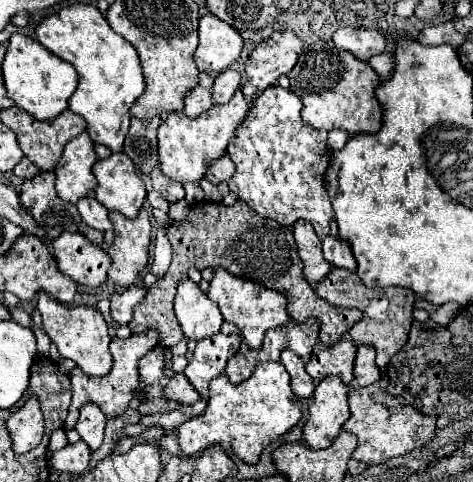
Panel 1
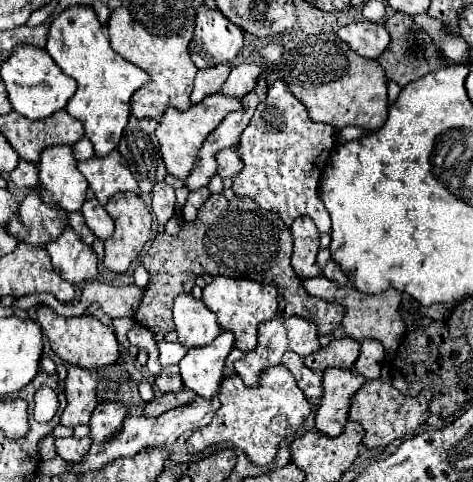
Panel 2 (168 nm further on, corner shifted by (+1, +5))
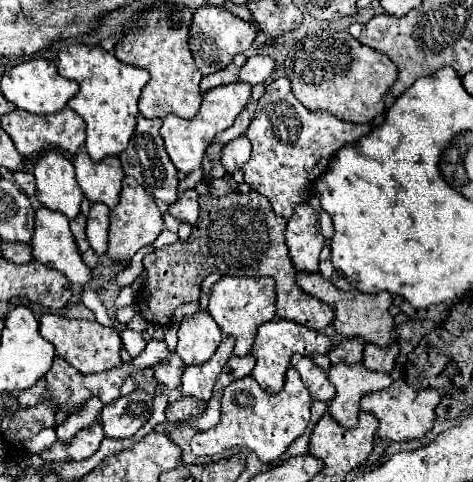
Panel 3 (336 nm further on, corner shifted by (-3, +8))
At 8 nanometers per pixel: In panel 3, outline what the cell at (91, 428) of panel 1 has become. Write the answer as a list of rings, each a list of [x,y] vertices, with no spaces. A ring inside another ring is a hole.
[[[134,390],[102,408],[102,426],[108,438],[130,438],[152,416],[154,396],[146,390]]]

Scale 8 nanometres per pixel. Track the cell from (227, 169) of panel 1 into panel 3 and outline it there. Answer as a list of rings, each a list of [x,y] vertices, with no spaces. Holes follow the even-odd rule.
[[[240,136],[232,142],[228,142],[222,150],[222,164],[228,172],[236,172],[238,168],[242,168],[246,164],[246,160],[250,158],[250,140],[246,136]]]

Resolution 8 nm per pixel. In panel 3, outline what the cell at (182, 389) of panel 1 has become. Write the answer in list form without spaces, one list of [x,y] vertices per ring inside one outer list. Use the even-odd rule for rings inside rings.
[[[172,352],[172,356],[168,356],[168,360],[154,364],[152,370],[154,370],[154,378],[160,384],[164,384],[170,390],[176,390],[180,386],[180,376],[184,372],[184,364],[182,364],[180,356],[176,352]]]

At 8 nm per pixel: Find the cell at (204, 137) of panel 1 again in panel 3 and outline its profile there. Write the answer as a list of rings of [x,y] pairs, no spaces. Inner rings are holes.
[[[234,82],[234,84],[224,84],[224,86],[218,86],[218,88],[212,88],[212,90],[208,90],[204,94],[202,108],[200,108],[200,112],[192,120],[184,120],[184,118],[174,116],[174,114],[170,114],[168,118],[162,120],[160,136],[162,136],[162,140],[166,144],[166,152],[168,152],[170,160],[172,160],[172,164],[180,172],[190,174],[192,170],[200,168],[204,152],[206,152],[208,144],[212,142],[214,134],[232,126],[236,116],[250,102],[250,90],[252,90],[252,86],[244,84],[244,82]]]

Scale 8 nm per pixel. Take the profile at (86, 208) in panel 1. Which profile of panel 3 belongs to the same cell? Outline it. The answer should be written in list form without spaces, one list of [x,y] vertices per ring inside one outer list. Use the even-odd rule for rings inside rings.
[[[92,204],[88,222],[86,222],[86,236],[90,242],[90,248],[102,256],[106,252],[108,244],[108,226],[110,226],[110,208],[104,204]]]

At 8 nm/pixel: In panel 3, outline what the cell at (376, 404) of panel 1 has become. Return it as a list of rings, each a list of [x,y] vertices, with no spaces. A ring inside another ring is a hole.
[[[398,380],[390,388],[366,394],[362,398],[362,410],[372,412],[380,420],[376,436],[382,440],[390,440],[390,442],[406,442],[406,440],[414,440],[414,438],[424,438],[426,432],[432,428],[432,422],[436,418],[434,408],[438,404],[440,404],[440,394],[436,390],[416,392],[404,380]]]

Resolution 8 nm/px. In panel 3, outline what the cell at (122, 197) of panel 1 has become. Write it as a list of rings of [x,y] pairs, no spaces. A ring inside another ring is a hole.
[[[80,148],[72,162],[76,168],[76,182],[84,196],[90,202],[102,202],[108,208],[114,208],[118,204],[124,178],[120,160],[116,156],[108,156],[100,162],[92,162],[88,152]]]

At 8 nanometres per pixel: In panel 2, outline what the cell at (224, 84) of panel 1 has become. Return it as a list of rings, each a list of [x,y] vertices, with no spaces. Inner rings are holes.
[[[236,65],[236,67],[232,67],[220,93],[242,99],[246,93],[250,93],[254,89],[256,79],[262,73],[264,73],[264,69],[260,65]]]

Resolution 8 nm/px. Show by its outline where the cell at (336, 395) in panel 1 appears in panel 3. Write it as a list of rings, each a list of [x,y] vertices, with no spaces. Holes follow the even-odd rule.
[[[336,364],[330,374],[330,382],[336,386],[336,398],[330,402],[328,412],[344,428],[354,428],[360,412],[360,398],[364,394],[384,390],[392,384],[390,374],[372,372],[364,364]]]

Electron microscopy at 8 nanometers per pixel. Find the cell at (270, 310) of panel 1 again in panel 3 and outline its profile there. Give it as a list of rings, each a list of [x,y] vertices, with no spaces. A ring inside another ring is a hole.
[[[222,276],[210,294],[208,312],[224,334],[234,336],[234,340],[236,340],[234,354],[246,356],[252,350],[252,342],[256,338],[258,326],[264,322],[270,322],[276,316],[274,302],[276,302],[276,292],[274,292],[274,280],[272,278],[266,278],[266,276],[262,276],[262,278]]]

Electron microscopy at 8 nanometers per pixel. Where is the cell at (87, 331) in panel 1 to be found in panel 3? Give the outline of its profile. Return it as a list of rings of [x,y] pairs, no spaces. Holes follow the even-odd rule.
[[[42,314],[42,318],[40,318],[40,334],[50,344],[54,344],[56,354],[62,356],[80,374],[104,372],[104,370],[110,370],[110,368],[122,364],[122,358],[120,358],[120,350],[122,350],[120,334],[110,326],[98,324],[96,320],[94,322],[68,320],[68,318],[58,316],[58,314]]]

